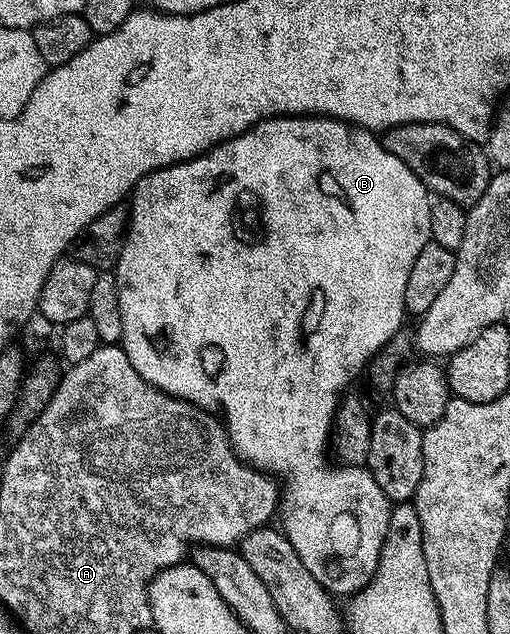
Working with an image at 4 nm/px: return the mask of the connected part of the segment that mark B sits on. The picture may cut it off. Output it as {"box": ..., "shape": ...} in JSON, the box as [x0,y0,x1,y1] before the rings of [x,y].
{"box":[116,115,431,597],"shape":[[[279,115],[277,119],[264,119],[254,124],[243,135],[226,139],[195,159],[148,173],[136,184],[128,199],[130,222],[116,268],[122,351],[128,361],[132,361],[132,369],[136,369],[146,383],[217,415],[239,459],[275,476],[286,475],[285,506],[286,503],[290,507],[296,506],[301,491],[304,498],[314,502],[303,511],[283,510],[280,527],[292,549],[300,553],[304,569],[308,569],[318,584],[334,597],[353,597],[374,578],[388,533],[392,503],[380,485],[376,485],[370,472],[361,466],[338,465],[338,468],[330,467],[323,471],[322,450],[326,447],[326,434],[329,431],[331,434],[332,416],[340,396],[361,371],[363,374],[367,370],[377,352],[403,330],[402,319],[406,315],[404,285],[414,258],[426,243],[431,242],[430,226],[426,224],[431,198],[431,192],[426,190],[420,177],[416,177],[416,173],[412,173],[412,169],[408,169],[400,157],[388,153],[375,132],[344,123],[341,119],[330,119],[326,115]]]}

